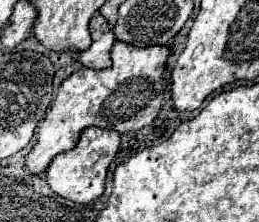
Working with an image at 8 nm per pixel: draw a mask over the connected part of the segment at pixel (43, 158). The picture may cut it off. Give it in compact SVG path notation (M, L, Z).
M114 42L112 46L112 68L108 70L90 70L78 68L72 72L58 88L50 110L38 126L38 140L26 156L26 172L40 174L48 168L50 160L56 154L68 152L78 144L78 138L84 128L98 126L110 128L120 134L140 130L150 126L160 106L166 98L164 84L164 68L172 52L166 46L152 48L132 48L122 42Z

